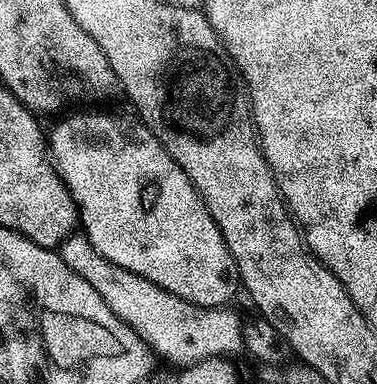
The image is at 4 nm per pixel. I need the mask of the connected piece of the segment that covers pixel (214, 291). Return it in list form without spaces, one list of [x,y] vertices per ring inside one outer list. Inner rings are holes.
[[[78,113],[75,117],[63,116],[58,126],[48,133],[48,153],[54,162],[54,168],[62,176],[62,181],[70,188],[70,193],[74,196],[75,204],[79,209],[80,225],[86,237],[94,247],[106,259],[164,287],[164,291],[172,291],[172,295],[180,295],[180,299],[188,299],[194,305],[203,307],[222,307],[234,297],[234,292],[239,292],[240,282],[238,280],[238,268],[228,251],[228,243],[224,243],[224,235],[220,235],[220,227],[212,219],[208,207],[202,202],[202,196],[196,191],[192,179],[184,175],[180,163],[168,155],[168,151],[155,138],[147,125],[141,120],[133,119],[129,121],[126,117],[113,117],[110,113]]]

